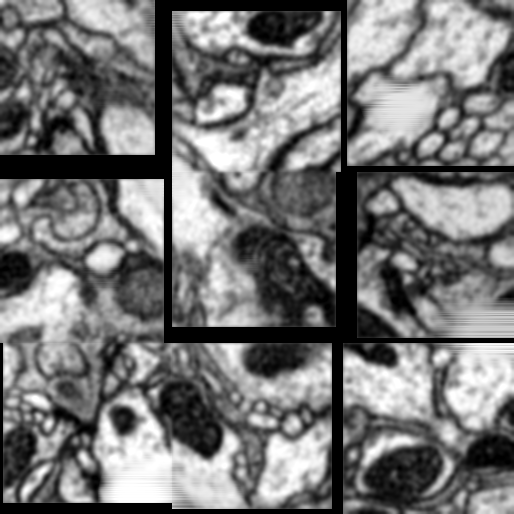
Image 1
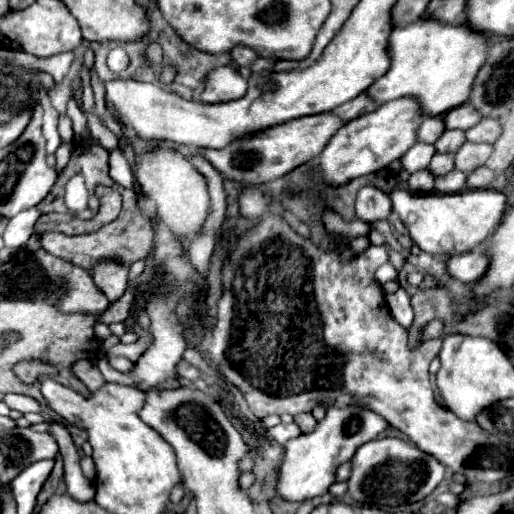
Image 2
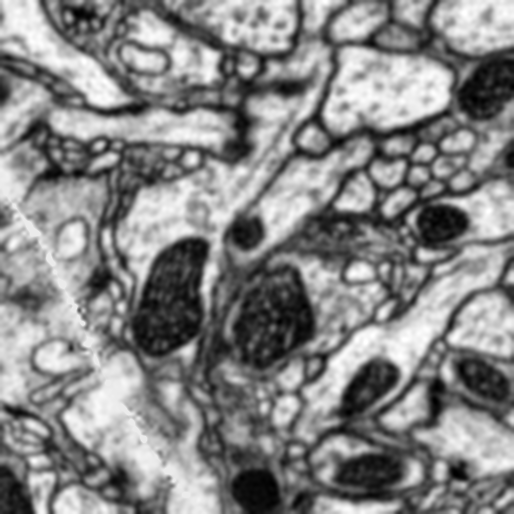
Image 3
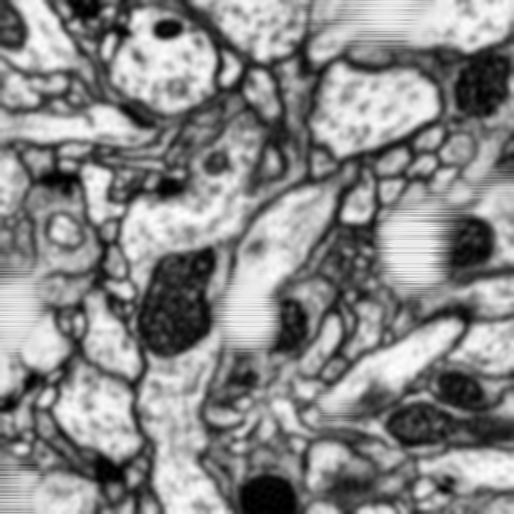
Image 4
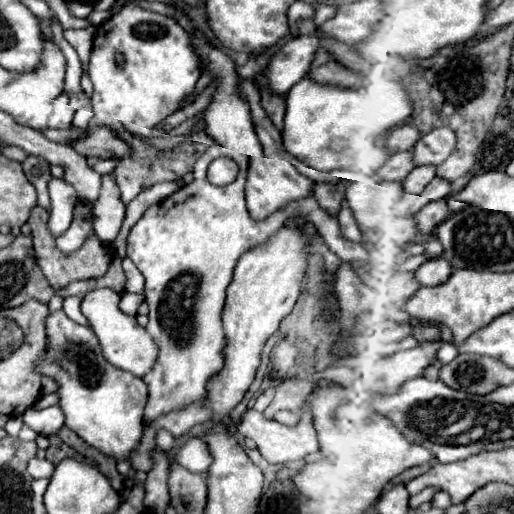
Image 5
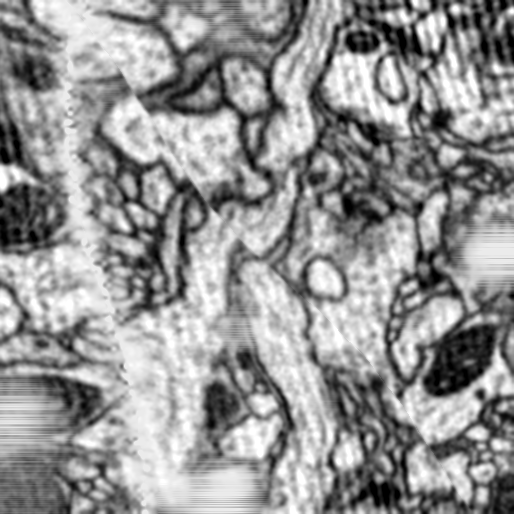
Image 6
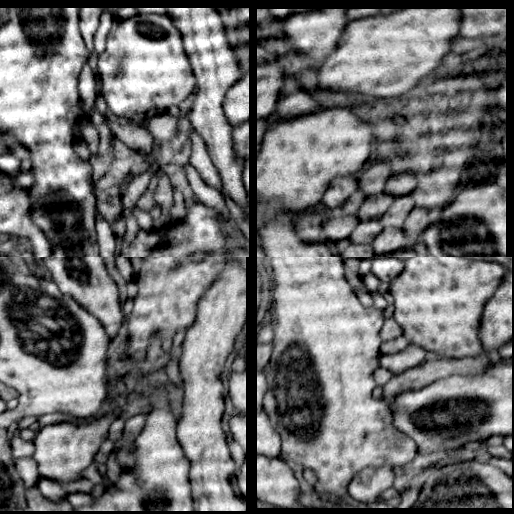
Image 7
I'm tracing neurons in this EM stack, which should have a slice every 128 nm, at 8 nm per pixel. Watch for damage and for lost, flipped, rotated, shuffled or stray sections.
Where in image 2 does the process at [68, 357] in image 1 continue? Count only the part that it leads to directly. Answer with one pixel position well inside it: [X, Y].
[28, 371]

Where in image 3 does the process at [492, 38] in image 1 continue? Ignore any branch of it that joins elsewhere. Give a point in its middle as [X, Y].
[379, 91]

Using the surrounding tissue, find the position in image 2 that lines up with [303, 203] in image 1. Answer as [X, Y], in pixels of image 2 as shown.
[318, 210]

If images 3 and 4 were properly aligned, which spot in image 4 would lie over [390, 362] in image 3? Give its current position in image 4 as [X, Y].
[394, 382]

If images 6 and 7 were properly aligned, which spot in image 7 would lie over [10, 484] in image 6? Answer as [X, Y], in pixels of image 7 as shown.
[474, 498]

